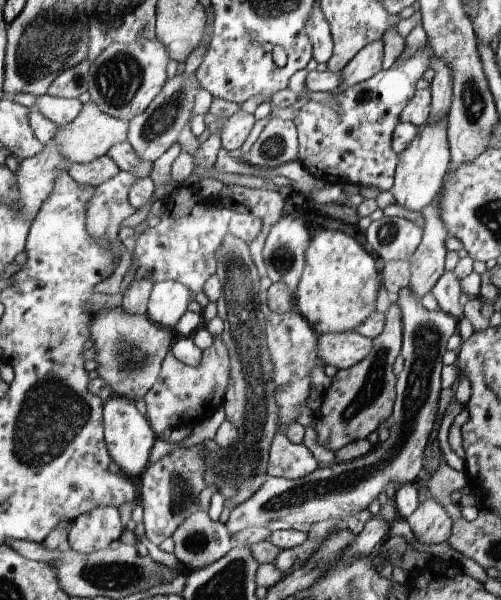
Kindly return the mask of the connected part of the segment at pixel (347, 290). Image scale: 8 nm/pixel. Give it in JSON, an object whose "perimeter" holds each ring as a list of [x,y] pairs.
{"perimeter":[[[313,230],[305,264],[294,308],[315,328],[317,335],[355,331],[375,314],[375,300],[381,286],[379,274],[371,252],[355,238],[337,230]]]}

